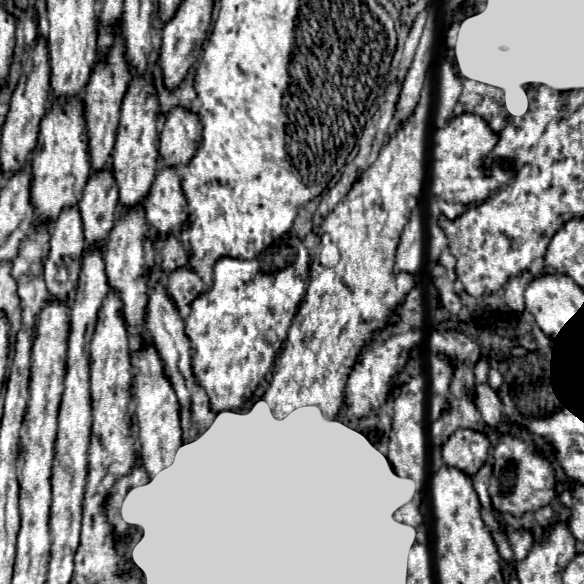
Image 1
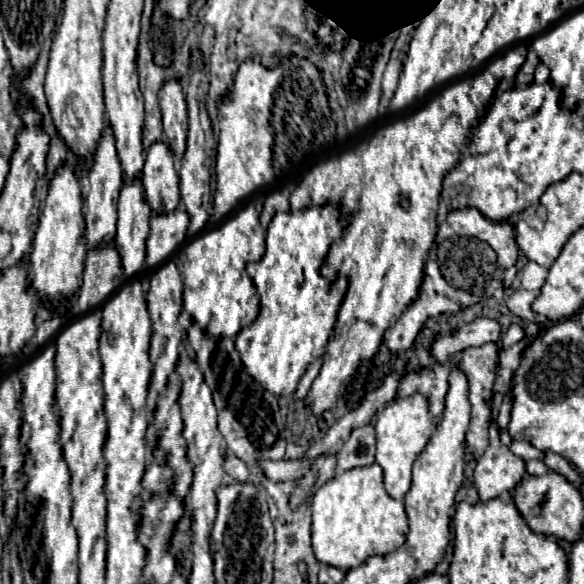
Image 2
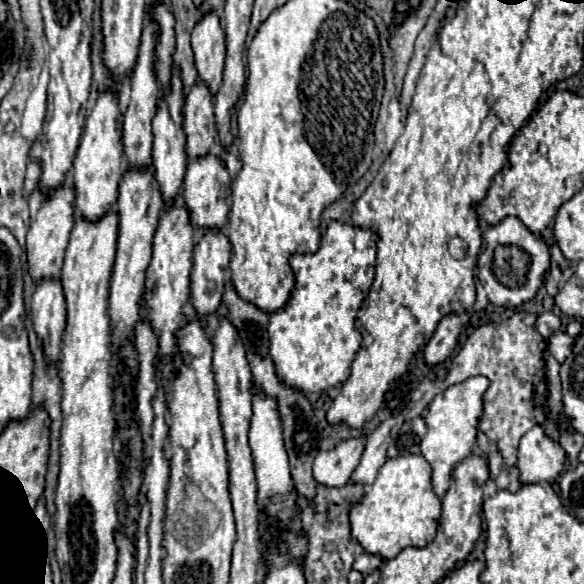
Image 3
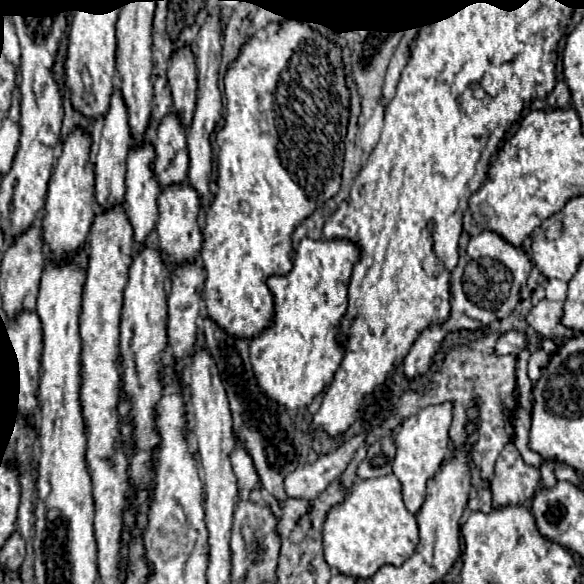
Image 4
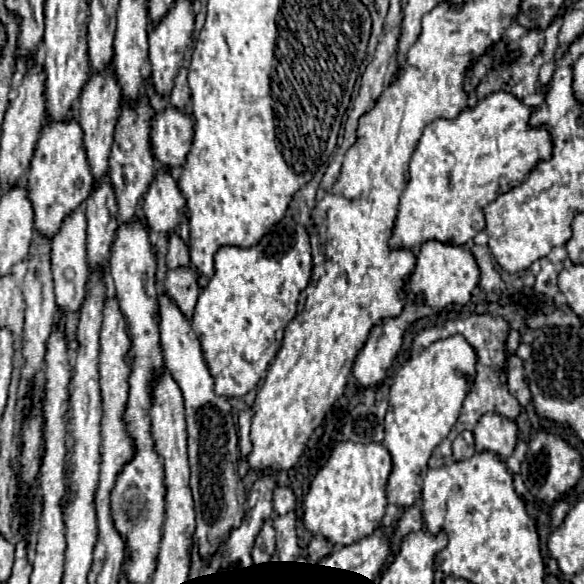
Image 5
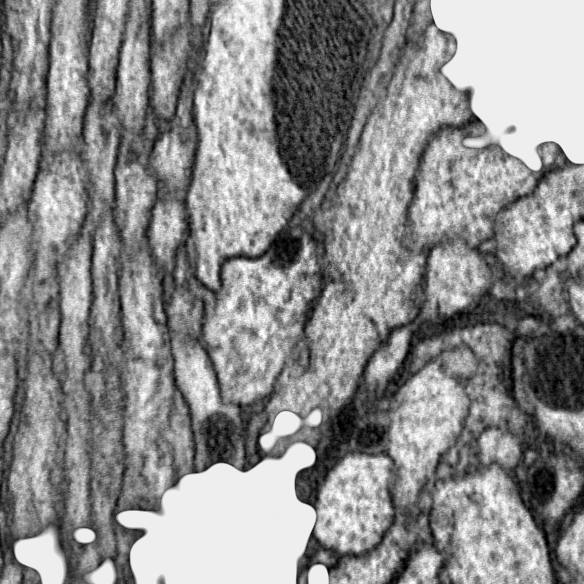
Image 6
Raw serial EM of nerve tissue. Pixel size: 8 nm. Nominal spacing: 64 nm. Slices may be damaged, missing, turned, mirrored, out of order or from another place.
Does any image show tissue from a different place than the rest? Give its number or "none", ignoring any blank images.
none

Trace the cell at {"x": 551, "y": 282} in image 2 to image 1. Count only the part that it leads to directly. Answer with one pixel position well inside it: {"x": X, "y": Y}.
{"x": 570, "y": 254}

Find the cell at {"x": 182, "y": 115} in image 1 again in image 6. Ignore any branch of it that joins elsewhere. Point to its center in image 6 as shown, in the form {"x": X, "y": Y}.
{"x": 172, "y": 154}

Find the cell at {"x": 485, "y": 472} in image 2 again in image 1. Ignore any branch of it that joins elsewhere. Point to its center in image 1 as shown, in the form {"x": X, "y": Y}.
{"x": 466, "y": 449}

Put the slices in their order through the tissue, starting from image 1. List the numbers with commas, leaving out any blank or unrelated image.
1, 5, 6, 3, 4, 2

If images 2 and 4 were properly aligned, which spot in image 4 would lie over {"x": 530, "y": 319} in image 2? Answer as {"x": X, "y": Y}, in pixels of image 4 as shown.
{"x": 547, "y": 334}

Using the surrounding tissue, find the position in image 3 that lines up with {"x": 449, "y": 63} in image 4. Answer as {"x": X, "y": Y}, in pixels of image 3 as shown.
{"x": 475, "y": 45}

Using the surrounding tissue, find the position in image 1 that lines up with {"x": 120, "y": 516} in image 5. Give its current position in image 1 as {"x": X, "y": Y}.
{"x": 105, "y": 524}

